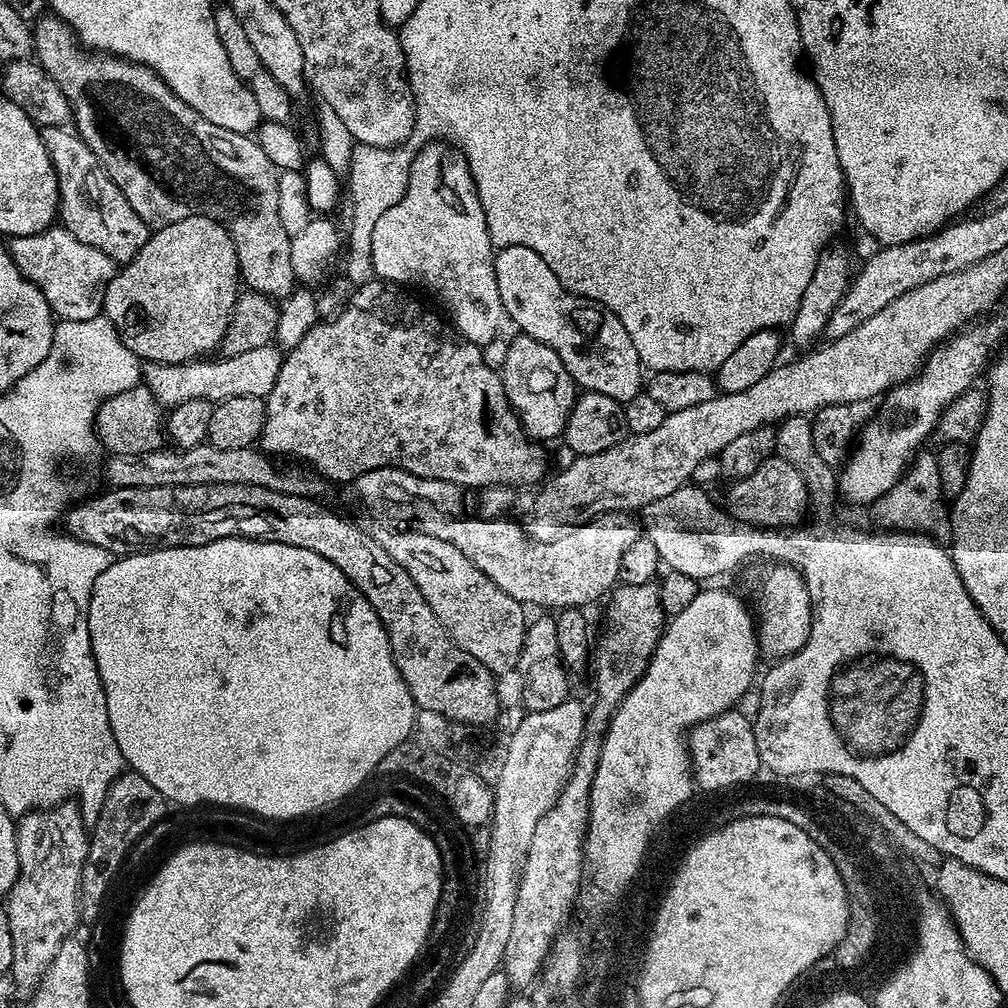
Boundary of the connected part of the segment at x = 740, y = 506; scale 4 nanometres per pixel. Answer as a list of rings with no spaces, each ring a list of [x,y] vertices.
[[[767,456],[758,470],[754,470],[754,474],[731,481],[727,486],[726,509],[730,515],[744,523],[750,523],[761,530],[784,530],[790,526],[787,524],[796,524],[800,519],[805,519],[808,508],[807,484],[802,475],[790,466],[790,462],[780,456]]]

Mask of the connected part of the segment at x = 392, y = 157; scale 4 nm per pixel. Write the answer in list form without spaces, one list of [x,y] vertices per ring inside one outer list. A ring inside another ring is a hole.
[[[355,143],[353,156],[346,173],[346,192],[352,195],[352,229],[346,232],[346,252],[348,261],[344,264],[347,279],[359,286],[373,279],[372,270],[372,235],[374,226],[392,204],[402,198],[404,185],[408,175],[408,167],[412,164],[413,149],[408,146],[397,146],[391,151],[386,148],[371,148],[369,144]]]

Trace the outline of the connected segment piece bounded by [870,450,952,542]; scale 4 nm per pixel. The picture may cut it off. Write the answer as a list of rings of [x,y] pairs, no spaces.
[[[917,452],[915,460],[908,466],[908,471],[888,493],[871,505],[870,512],[876,515],[876,520],[880,523],[877,525],[881,529],[927,534],[937,542],[951,541],[950,508],[938,478],[936,452]]]

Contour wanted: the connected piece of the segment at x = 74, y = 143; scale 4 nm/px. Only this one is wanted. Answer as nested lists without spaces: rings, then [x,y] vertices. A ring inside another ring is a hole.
[[[67,127],[40,128],[40,137],[50,154],[60,187],[59,223],[74,234],[78,242],[86,242],[86,246],[102,250],[102,254],[111,260],[127,262],[134,259],[138,250],[146,246],[150,229],[138,214],[134,214],[134,206],[130,206],[130,202],[126,202],[126,194],[114,186],[94,152]]]

